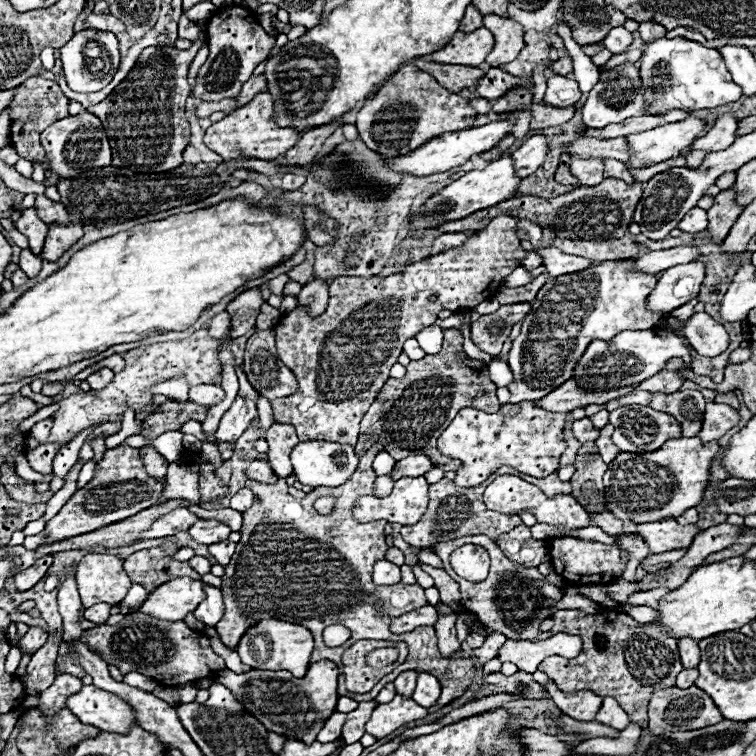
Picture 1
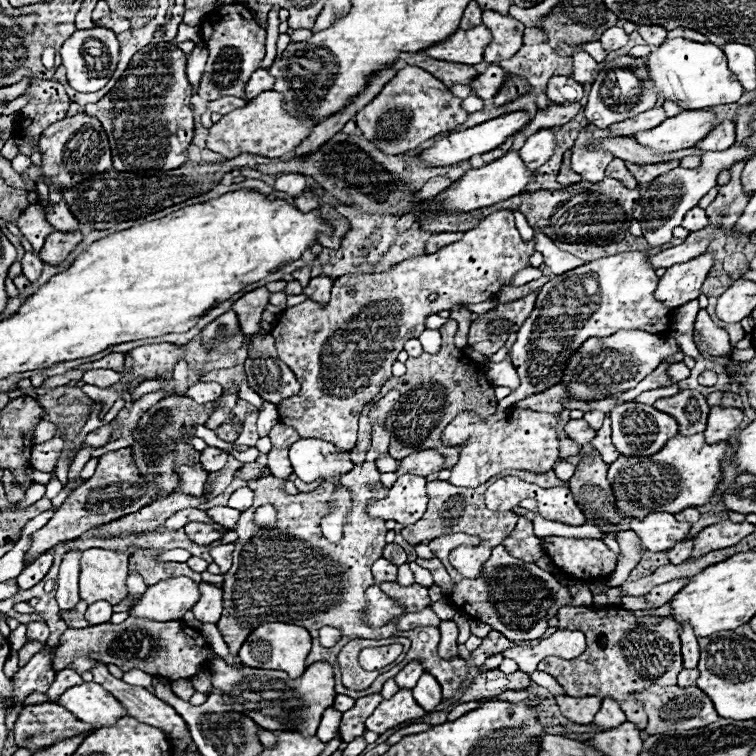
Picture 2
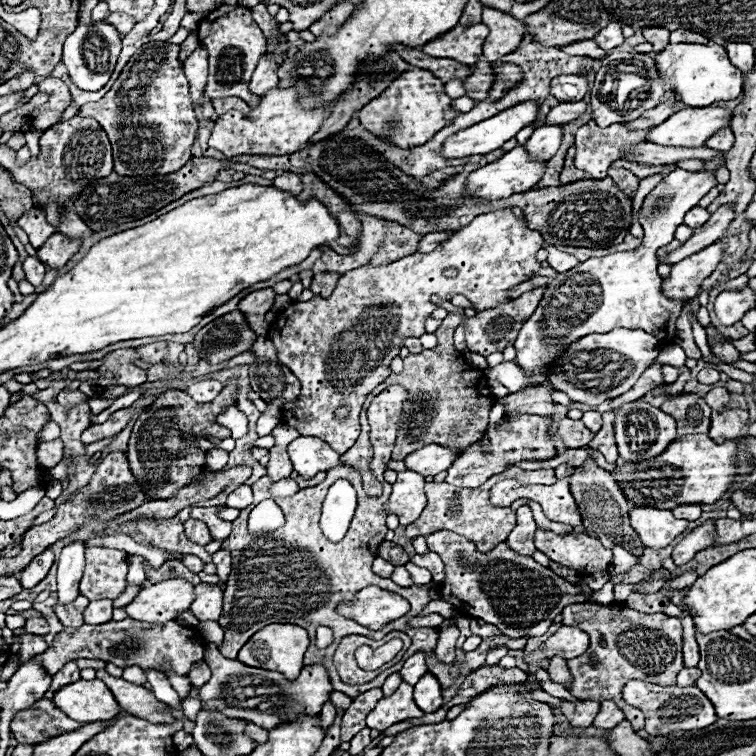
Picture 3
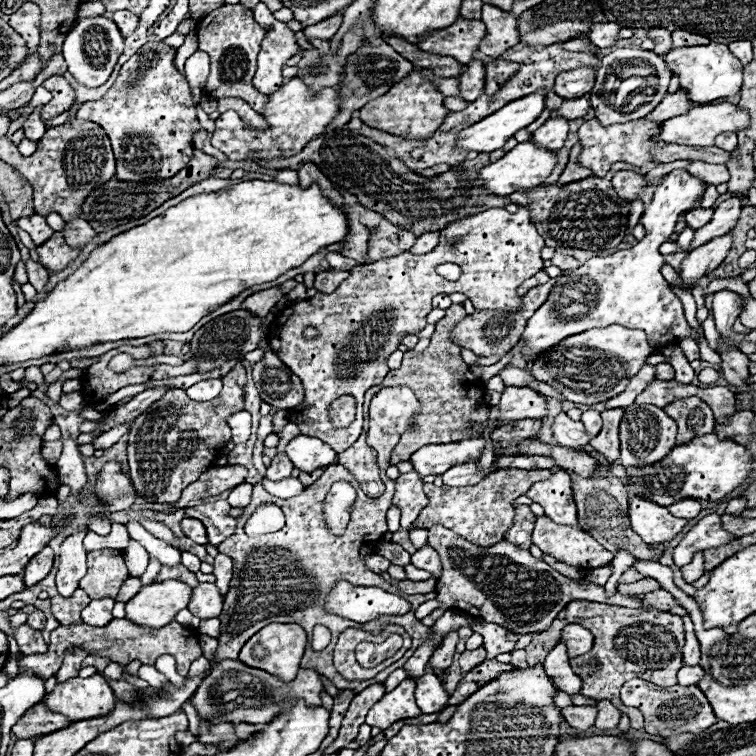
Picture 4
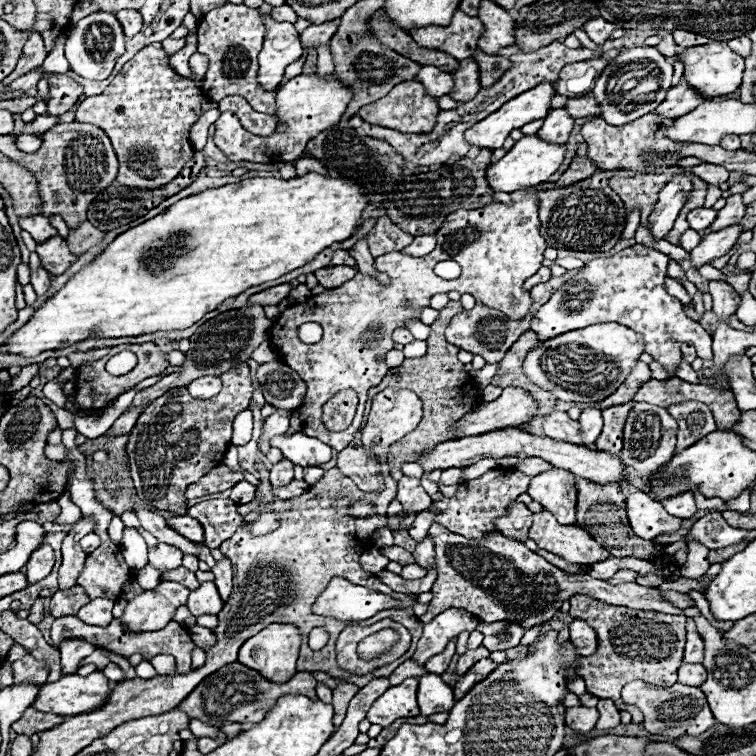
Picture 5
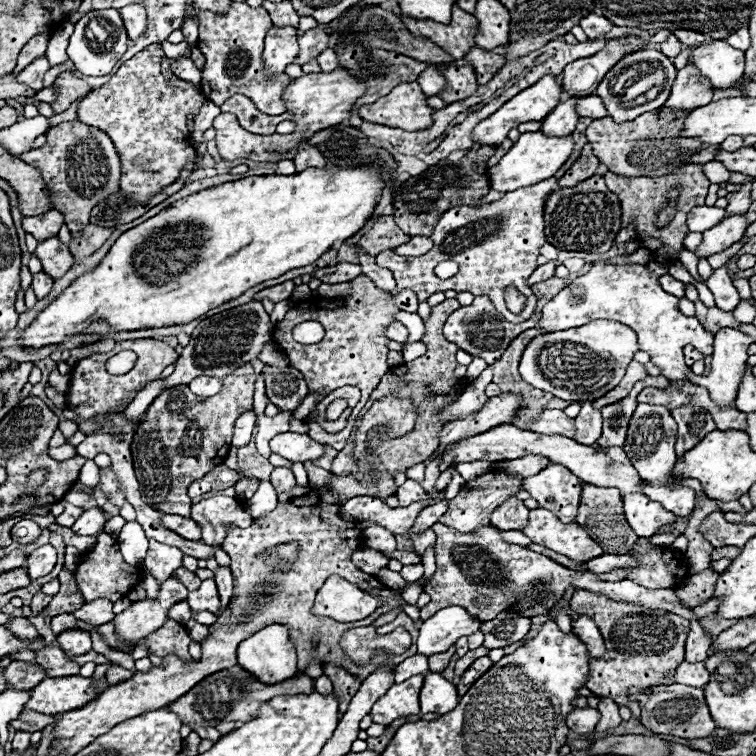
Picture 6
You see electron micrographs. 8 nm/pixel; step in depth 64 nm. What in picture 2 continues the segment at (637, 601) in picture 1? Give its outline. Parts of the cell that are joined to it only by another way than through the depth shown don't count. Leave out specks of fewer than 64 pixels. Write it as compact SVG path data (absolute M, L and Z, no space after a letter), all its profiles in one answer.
M684 578L684 580L670 580L670 582L666 582L666 584L660 584L660 586L652 588L652 590L650 590L648 594L644 594L642 598L644 598L646 602L654 604L656 608L660 608L660 606L664 606L680 588L684 588L684 584L688 584L688 578Z

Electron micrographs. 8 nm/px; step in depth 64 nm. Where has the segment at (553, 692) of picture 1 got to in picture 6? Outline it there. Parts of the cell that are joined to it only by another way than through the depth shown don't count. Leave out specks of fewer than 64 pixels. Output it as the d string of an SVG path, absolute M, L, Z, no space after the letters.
M574 708L566 716L566 724L576 734L590 734L594 730L594 724L600 720L600 712L596 708Z

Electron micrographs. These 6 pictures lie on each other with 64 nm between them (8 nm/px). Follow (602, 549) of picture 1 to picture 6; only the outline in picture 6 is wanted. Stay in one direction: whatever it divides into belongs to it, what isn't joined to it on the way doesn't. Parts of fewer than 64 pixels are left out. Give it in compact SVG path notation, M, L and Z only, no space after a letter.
M544 508L530 510L528 526L524 528L524 534L540 544L546 546L570 560L588 562L592 558L598 558L604 554L604 550L576 524L562 524L556 520L556 516Z

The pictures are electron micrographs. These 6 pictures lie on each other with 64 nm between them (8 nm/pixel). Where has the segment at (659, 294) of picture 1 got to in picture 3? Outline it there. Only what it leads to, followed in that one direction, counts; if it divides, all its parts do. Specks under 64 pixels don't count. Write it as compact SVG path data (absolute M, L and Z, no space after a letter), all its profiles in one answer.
M714 242L712 246L696 252L696 256L690 256L678 264L672 264L670 276L662 280L662 294L678 302L688 302L696 298L704 278L708 278L718 266L722 250L724 250L724 244Z

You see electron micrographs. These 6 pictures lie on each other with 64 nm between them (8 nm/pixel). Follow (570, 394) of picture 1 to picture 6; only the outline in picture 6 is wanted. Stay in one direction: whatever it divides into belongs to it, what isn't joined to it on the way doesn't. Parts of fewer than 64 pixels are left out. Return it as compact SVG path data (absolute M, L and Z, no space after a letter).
M502 392L496 398L490 398L484 408L480 408L478 412L450 422L442 428L440 432L440 446L438 450L430 456L430 460L436 460L440 456L440 452L444 452L444 448L448 444L454 444L456 440L464 440L468 436L476 436L480 432L488 432L490 428L502 426L502 424L512 424L516 412L522 408L522 398L518 394L512 392Z

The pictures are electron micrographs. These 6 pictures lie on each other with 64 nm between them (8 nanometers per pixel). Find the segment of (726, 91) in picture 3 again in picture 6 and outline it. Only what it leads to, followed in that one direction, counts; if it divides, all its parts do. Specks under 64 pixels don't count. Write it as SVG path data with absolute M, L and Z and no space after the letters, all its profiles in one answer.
M726 40L696 46L690 52L688 64L700 70L700 78L708 80L714 90L728 90L742 78L744 52L732 48Z

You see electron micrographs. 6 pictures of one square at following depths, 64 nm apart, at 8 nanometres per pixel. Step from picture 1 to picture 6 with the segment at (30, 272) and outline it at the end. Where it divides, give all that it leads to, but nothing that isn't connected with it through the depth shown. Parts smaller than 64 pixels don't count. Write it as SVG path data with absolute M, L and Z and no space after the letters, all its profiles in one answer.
M38 272L38 274L34 274L32 288L34 288L36 296L38 296L38 298L48 296L48 292L50 292L50 288L52 288L52 282L54 282L54 280L52 280L46 272Z

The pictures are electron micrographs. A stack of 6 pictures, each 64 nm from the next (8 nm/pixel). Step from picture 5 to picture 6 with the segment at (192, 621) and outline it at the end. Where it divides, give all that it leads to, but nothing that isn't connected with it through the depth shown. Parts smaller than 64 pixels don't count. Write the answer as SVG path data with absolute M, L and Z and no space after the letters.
M186 601L178 602L172 606L169 612L169 617L177 622L185 623L190 620L192 616L191 609Z

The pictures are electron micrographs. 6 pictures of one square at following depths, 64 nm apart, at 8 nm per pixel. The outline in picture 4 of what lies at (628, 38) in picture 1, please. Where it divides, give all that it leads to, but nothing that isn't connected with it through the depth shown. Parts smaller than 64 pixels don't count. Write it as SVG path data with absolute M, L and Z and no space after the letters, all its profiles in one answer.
M606 22L606 24L596 24L592 26L588 38L592 40L592 44L596 44L598 48L610 48L614 46L620 38L618 38L618 30L620 26L616 22Z

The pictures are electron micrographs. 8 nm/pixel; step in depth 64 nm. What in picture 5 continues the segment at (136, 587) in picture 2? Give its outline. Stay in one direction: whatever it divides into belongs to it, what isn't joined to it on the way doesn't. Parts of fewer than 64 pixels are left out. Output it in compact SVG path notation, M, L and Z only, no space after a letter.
M130 528L124 530L122 554L124 554L126 564L132 568L132 572L140 572L148 564L146 542L144 542L144 538L136 530L130 530Z

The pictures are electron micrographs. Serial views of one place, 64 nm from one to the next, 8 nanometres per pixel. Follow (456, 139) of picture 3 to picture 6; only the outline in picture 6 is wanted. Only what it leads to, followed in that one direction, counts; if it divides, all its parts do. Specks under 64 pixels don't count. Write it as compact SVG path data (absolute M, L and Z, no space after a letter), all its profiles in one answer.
M544 76L542 80L538 80L532 88L526 88L524 92L516 94L512 100L508 100L500 110L496 110L492 116L484 118L480 124L474 126L472 130L472 140L478 144L488 144L488 146L500 146L502 140L508 136L508 132L512 128L518 128L524 122L532 122L532 120L544 120L544 116L548 116L548 112L552 112L552 108L556 108L558 104L558 96L562 94L562 88L558 84L558 80L554 76Z

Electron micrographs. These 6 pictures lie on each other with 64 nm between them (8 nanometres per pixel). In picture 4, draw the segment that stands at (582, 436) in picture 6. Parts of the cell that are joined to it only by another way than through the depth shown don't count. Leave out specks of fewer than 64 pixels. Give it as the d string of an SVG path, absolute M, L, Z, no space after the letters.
M586 410L582 414L582 422L584 422L590 438L596 436L596 432L600 432L600 428L602 428L602 418L600 418L600 412L596 412L596 410Z

